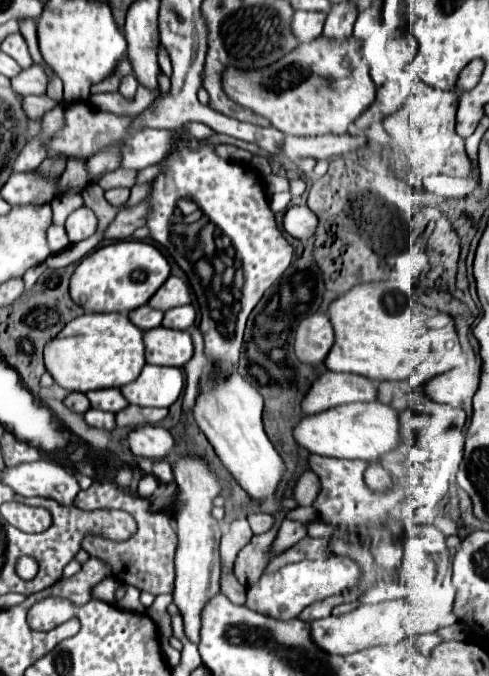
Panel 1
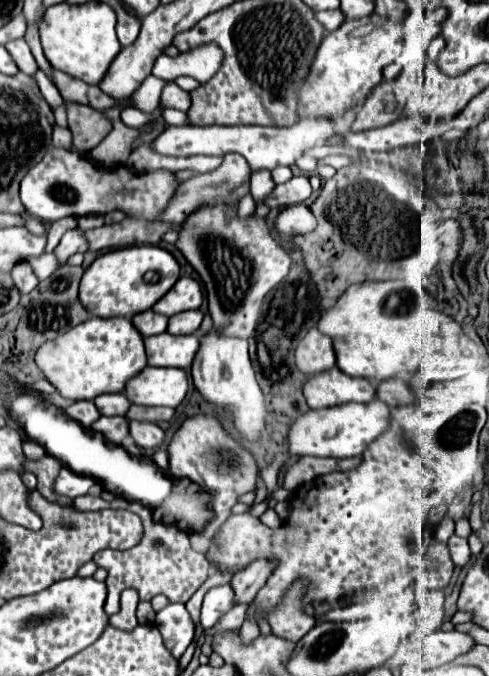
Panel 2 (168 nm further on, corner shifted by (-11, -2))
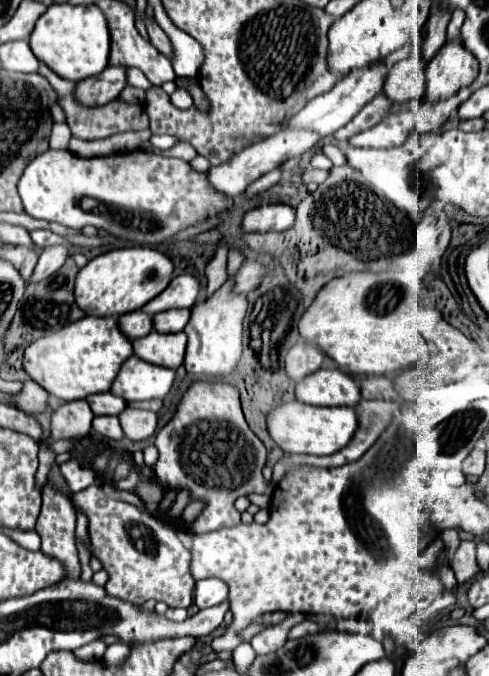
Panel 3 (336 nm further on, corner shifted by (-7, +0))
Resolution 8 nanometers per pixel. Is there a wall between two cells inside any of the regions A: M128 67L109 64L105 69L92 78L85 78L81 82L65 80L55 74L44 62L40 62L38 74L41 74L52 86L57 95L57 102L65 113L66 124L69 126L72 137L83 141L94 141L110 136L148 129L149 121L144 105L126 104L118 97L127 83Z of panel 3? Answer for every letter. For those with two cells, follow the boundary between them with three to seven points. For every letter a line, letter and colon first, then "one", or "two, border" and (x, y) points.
A: two, border (76, 83), (74, 96), (83, 104), (89, 106), (102, 105), (112, 99), (117, 99)

